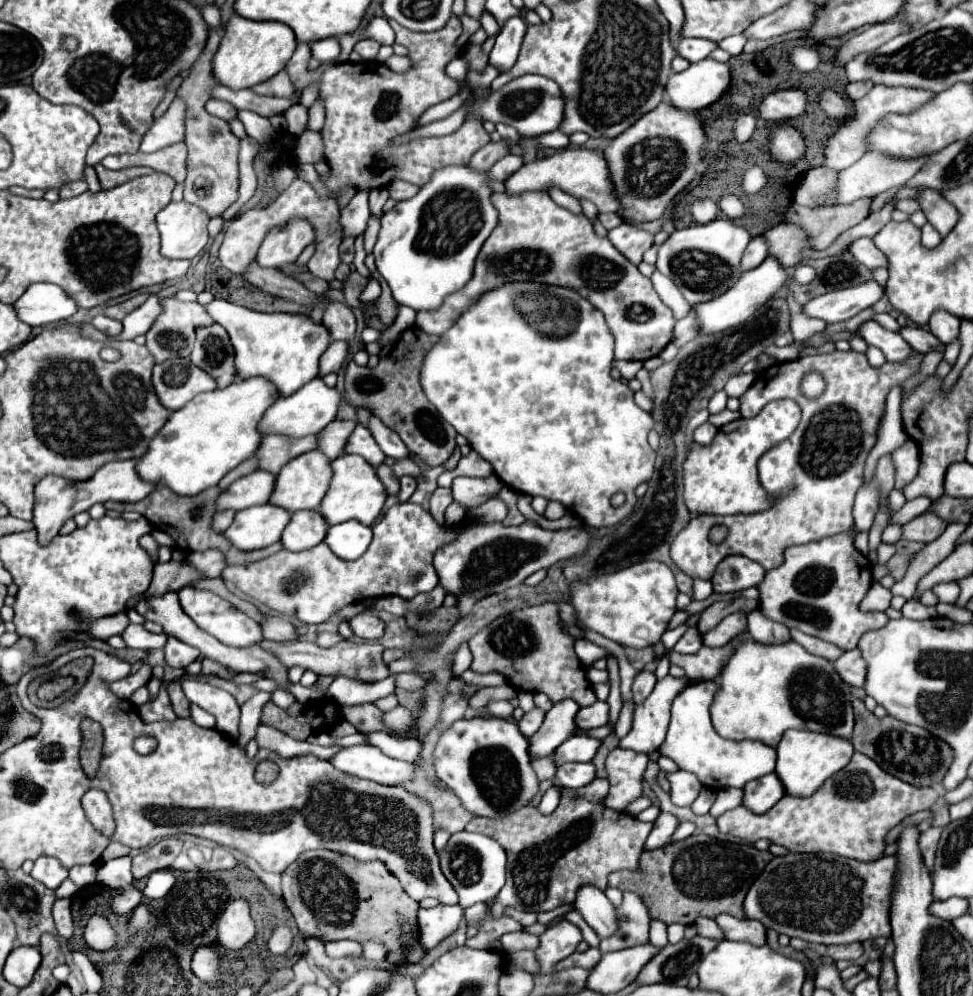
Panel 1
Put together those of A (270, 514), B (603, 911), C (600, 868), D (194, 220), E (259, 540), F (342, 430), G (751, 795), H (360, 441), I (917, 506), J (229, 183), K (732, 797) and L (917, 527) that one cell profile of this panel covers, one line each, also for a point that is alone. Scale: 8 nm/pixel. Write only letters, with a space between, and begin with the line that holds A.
A E
B
C
D
F
G
H
I
J
K
L

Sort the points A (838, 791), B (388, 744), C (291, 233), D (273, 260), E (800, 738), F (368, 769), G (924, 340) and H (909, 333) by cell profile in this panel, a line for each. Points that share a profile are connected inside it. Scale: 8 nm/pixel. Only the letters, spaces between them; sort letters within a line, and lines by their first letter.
A
B
C D
E
F
G H

